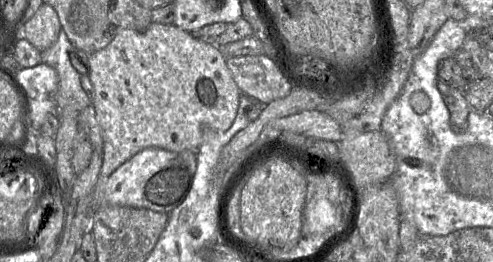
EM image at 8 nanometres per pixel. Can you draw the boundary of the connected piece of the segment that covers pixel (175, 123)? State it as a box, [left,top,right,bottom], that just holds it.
[87,22,240,232]

